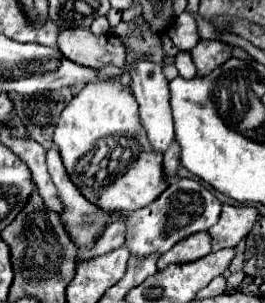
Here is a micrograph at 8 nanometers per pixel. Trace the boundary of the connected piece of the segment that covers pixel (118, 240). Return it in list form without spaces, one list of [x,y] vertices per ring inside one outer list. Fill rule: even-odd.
[[[118,216],[114,222],[106,226],[106,230],[98,236],[98,242],[94,244],[92,250],[80,250],[78,260],[88,260],[106,252],[112,252],[124,244],[126,238],[126,222],[122,222],[122,216]]]

